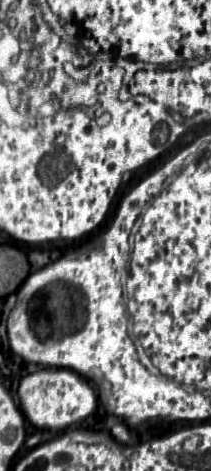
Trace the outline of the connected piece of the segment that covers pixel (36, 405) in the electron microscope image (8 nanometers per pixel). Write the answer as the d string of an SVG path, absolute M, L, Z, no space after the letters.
M44 367L36 373L26 375L18 387L18 399L26 419L40 431L66 429L72 423L90 417L100 405L100 399L90 381L80 373L64 367Z

